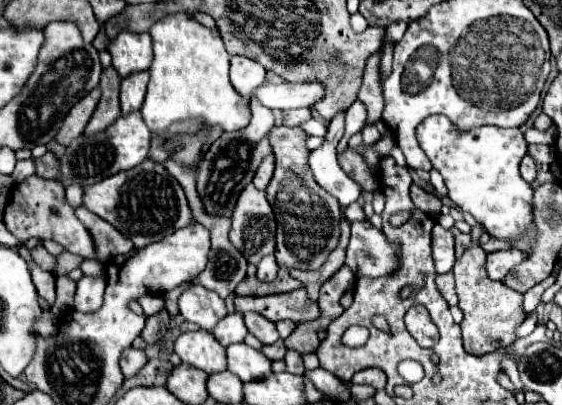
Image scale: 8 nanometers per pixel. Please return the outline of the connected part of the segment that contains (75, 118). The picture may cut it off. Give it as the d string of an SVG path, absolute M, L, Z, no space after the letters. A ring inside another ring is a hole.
M94 89L94 91L90 91L82 101L78 101L78 103L70 109L70 113L68 113L66 119L64 119L62 129L60 129L58 135L56 135L56 141L58 141L60 145L70 145L70 141L72 141L74 137L78 137L78 135L84 133L84 127L86 127L86 123L90 121L92 113L94 113L94 109L96 109L96 105L98 105L98 99L100 99L100 89Z

